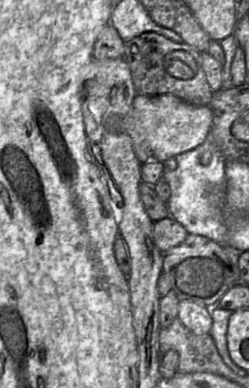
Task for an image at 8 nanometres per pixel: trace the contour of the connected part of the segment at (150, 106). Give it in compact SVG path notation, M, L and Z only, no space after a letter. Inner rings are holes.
M137 94L120 126L131 138L136 156L143 164L150 160L164 162L201 145L210 132L213 119L214 112L209 106L196 106L172 94Z

